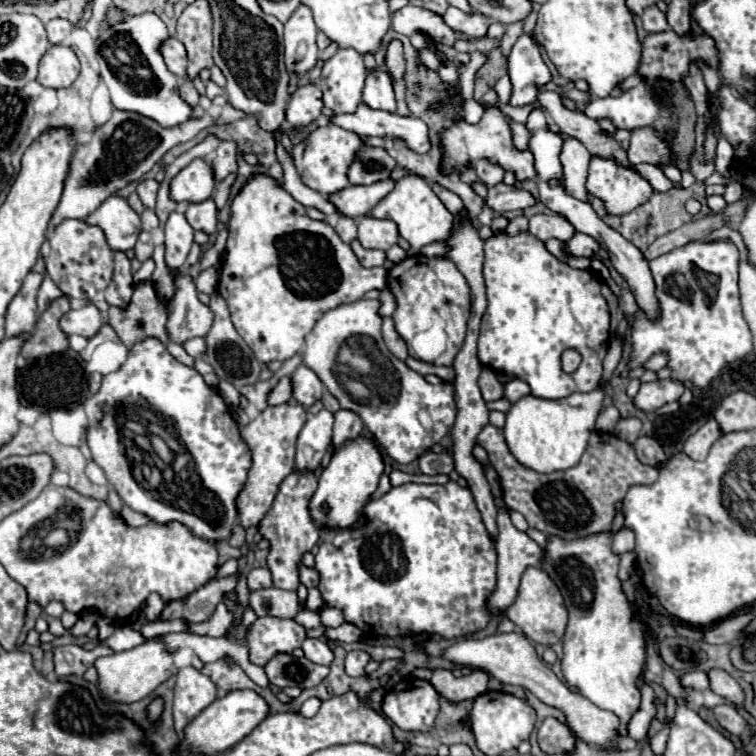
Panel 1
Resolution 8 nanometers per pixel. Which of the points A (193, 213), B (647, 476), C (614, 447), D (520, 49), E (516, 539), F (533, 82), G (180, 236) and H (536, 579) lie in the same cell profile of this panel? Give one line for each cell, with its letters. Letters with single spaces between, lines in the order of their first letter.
A
B C
D F
E
G
H

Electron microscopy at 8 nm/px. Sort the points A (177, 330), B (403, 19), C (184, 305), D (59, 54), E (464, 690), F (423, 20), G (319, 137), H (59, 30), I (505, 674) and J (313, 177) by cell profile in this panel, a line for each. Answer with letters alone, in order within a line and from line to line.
A C
B F
D
E
G J
H
I

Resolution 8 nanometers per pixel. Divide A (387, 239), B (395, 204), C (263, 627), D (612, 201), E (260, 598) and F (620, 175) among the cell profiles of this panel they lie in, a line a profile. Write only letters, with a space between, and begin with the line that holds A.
A
B
C
D F
E

